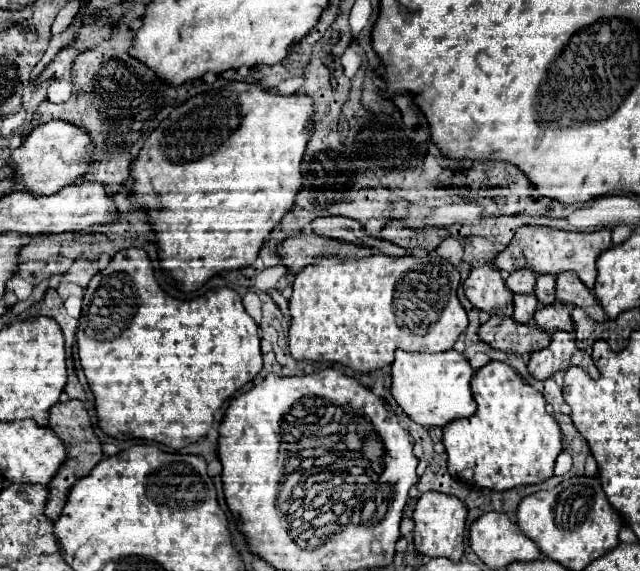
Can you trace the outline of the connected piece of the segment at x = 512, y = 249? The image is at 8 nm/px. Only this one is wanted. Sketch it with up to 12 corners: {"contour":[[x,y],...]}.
{"contour":[[523,225],[497,255],[501,271],[575,271],[593,289],[611,229]]}

